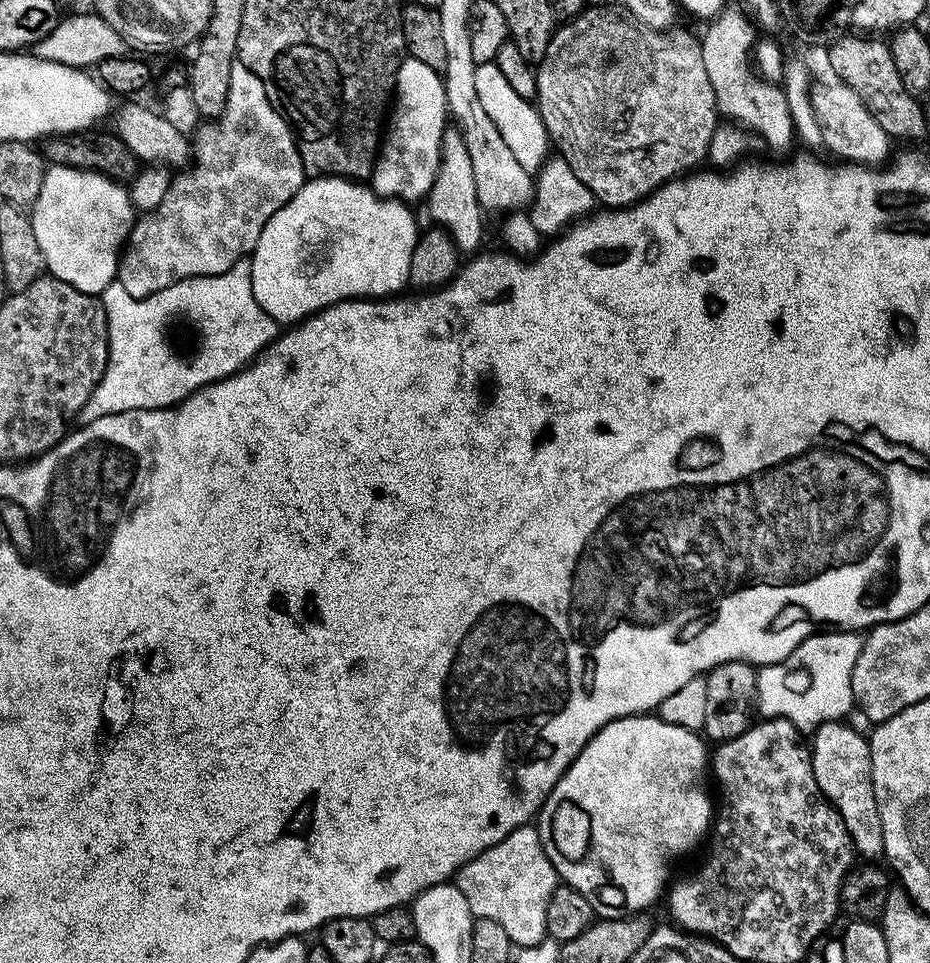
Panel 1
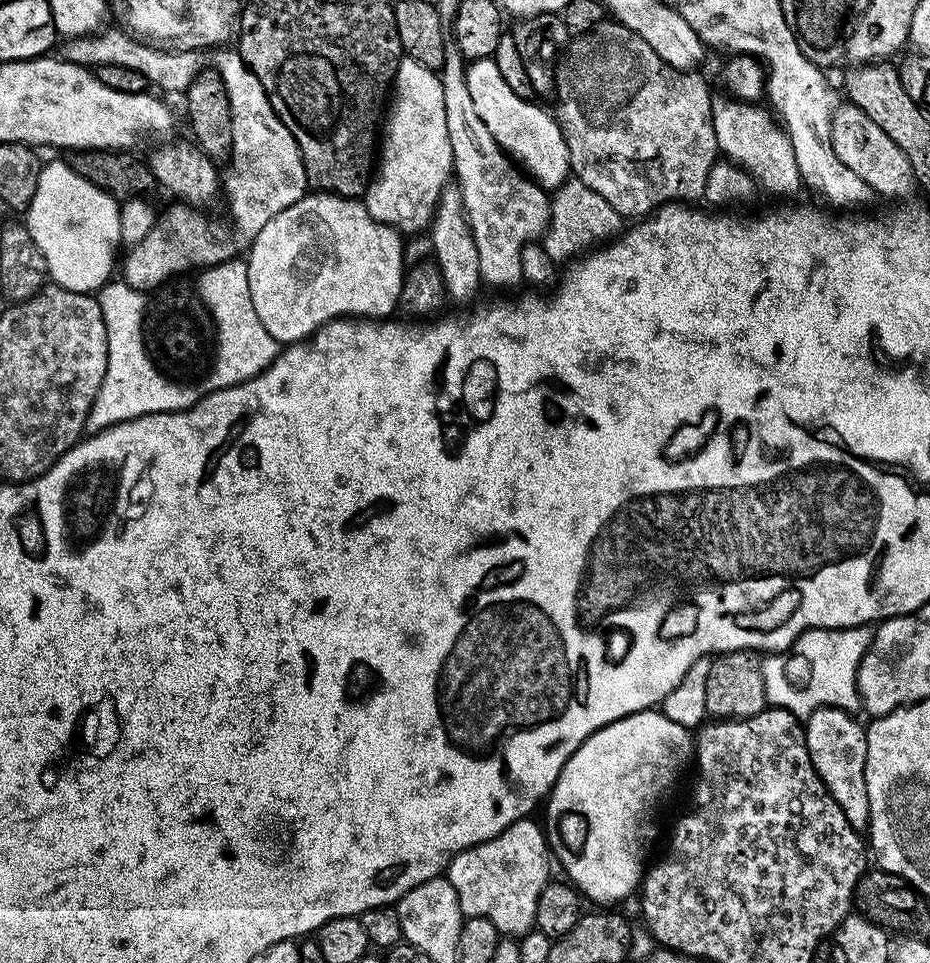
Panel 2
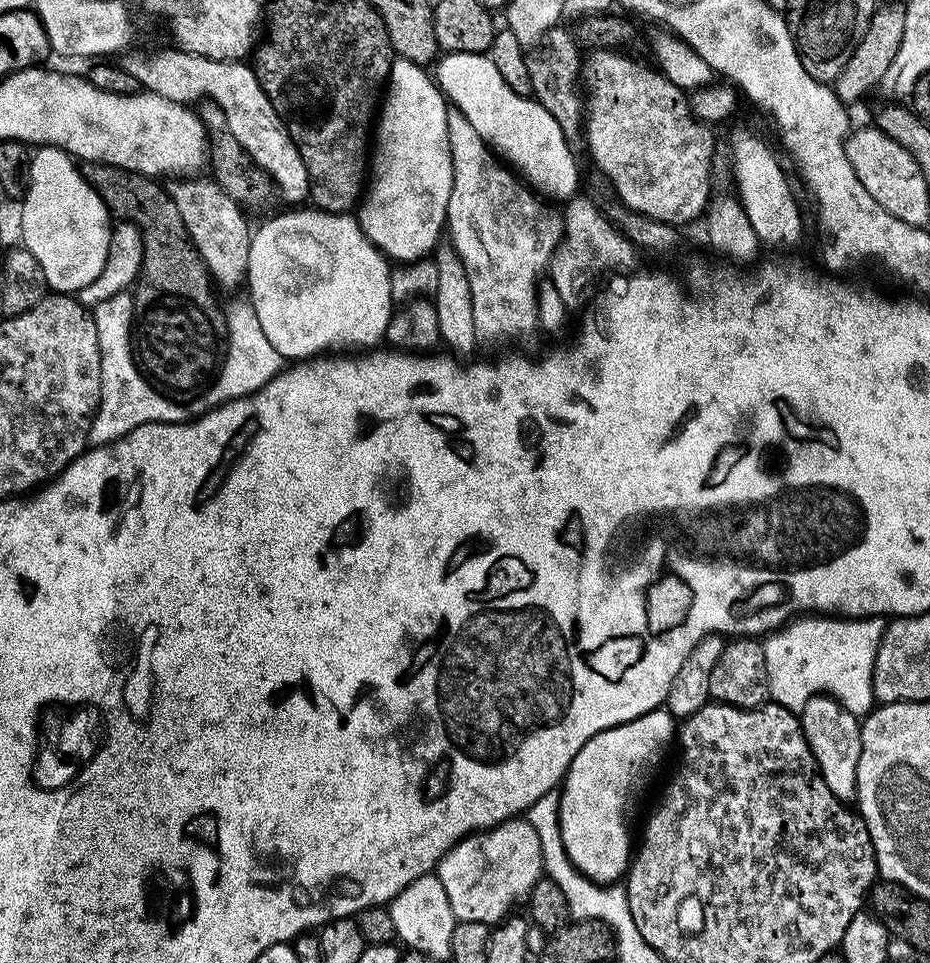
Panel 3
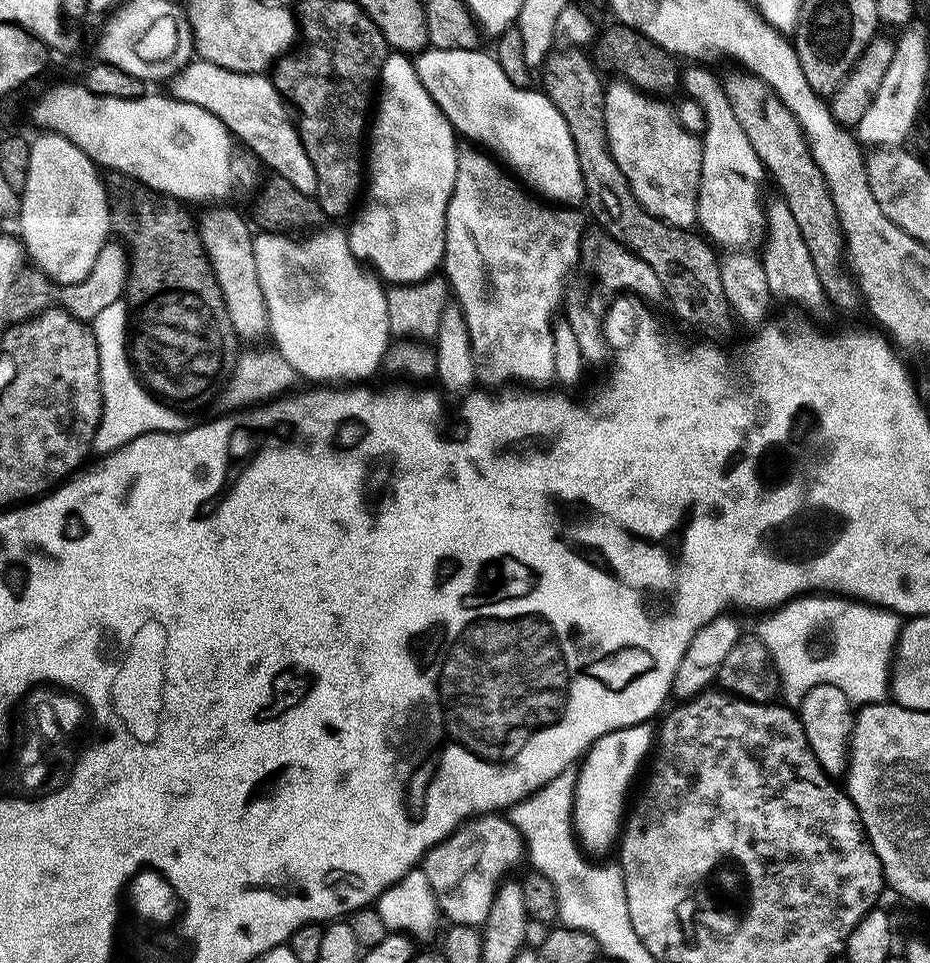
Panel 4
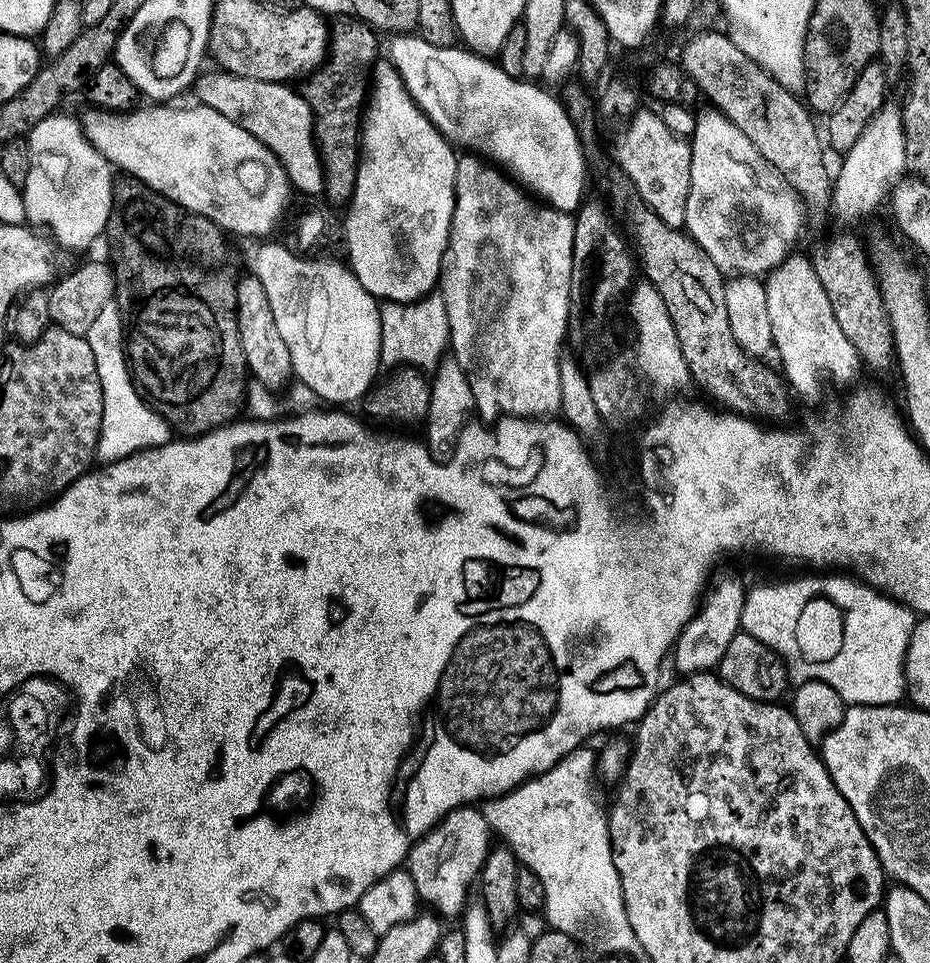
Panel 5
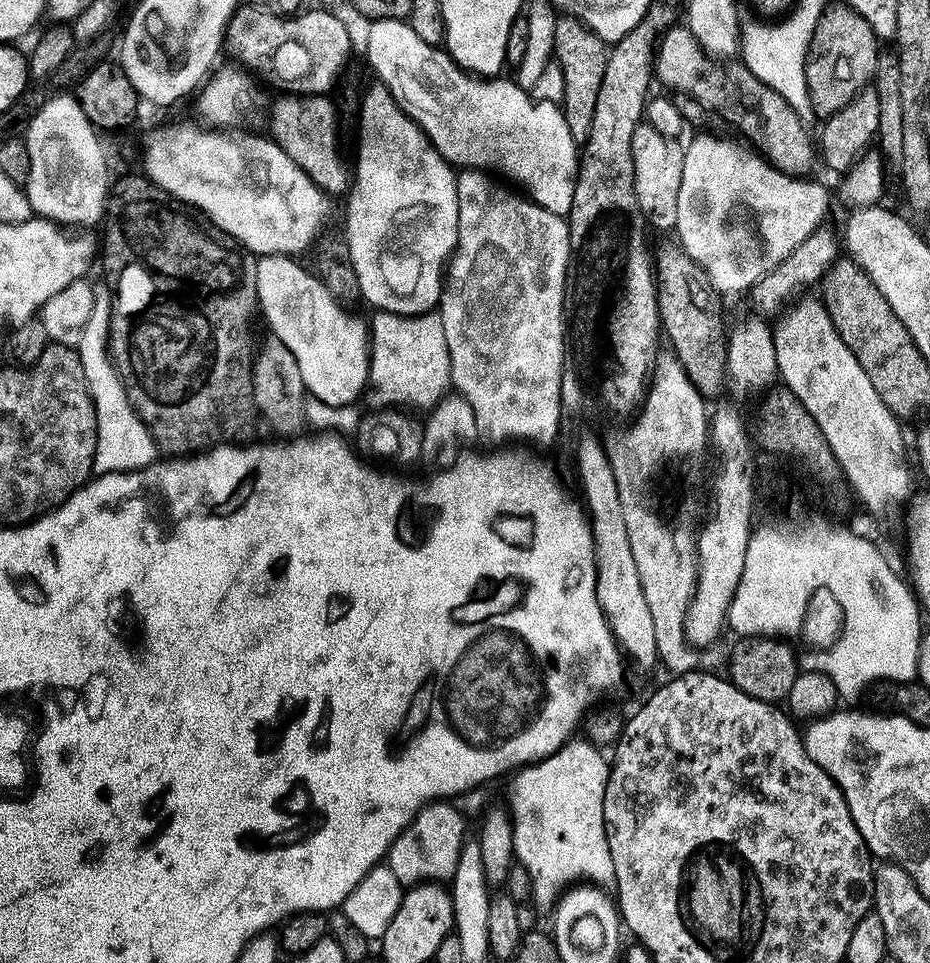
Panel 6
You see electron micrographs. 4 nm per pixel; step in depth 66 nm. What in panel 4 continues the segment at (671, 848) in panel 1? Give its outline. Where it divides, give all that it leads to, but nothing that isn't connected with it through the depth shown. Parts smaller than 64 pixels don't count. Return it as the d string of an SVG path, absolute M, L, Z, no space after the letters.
M645 722L619 728L598 738L584 753L576 772L576 793L572 807L572 826L581 848L589 853L604 852L611 844L613 847L617 843L626 816L624 803L628 800L628 787L639 774L640 763L649 759L653 748L654 728L651 723Z

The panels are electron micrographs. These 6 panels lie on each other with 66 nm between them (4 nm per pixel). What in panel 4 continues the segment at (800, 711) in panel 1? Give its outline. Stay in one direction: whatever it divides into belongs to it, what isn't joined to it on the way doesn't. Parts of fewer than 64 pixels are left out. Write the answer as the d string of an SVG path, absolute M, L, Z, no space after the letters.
M805 594L761 615L757 620L760 621L756 624L756 636L774 662L780 694L789 707L797 707L806 693L818 685L836 686L854 706L879 703L887 695L891 658L902 627L896 613L835 594Z

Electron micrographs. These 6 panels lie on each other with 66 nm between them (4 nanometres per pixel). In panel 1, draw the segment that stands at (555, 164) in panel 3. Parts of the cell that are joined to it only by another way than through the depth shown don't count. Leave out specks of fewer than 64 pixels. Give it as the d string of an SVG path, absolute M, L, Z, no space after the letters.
M494 62L477 63L474 87L478 89L478 102L482 102L482 110L486 110L486 114L490 114L490 122L498 126L498 134L502 134L502 142L510 146L514 158L518 158L518 163L528 172L533 174L538 172L550 154L548 149L550 137L539 111L515 92L514 86L506 82L502 70L498 70Z

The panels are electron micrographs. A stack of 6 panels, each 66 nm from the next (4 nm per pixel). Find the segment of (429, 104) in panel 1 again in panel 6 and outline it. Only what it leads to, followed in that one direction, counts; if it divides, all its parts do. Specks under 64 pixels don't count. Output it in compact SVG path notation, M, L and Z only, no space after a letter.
M372 82L360 104L360 145L356 148L354 183L347 197L342 235L358 278L360 296L373 309L414 316L439 305L446 265L458 242L457 173L429 142L427 134L398 106L385 84Z

